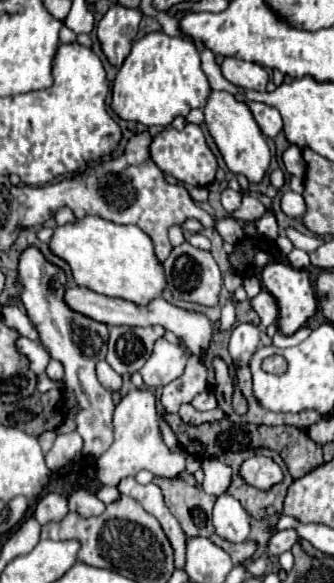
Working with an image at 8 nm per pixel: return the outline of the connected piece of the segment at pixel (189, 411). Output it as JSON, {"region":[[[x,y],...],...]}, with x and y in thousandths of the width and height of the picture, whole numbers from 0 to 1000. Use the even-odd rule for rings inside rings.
{"region":[[[545,693],[539,703],[533,703],[533,714],[557,724],[557,727],[575,727],[575,731],[593,731],[593,727],[611,727],[611,724],[641,724],[641,720],[659,720],[671,714],[671,707],[659,700],[647,703],[629,703],[629,707],[593,707],[575,693]]]}

